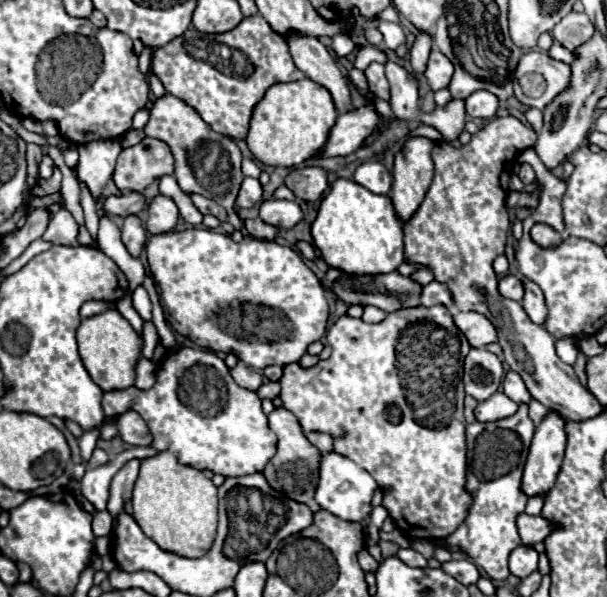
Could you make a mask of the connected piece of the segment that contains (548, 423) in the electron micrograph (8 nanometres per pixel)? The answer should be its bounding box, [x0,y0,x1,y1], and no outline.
[522,412,564,496]

